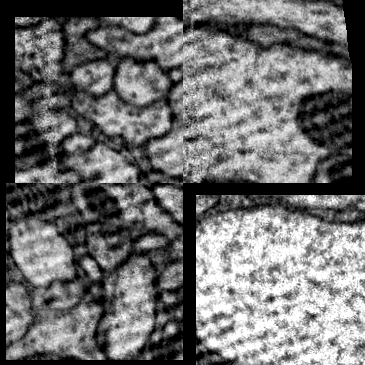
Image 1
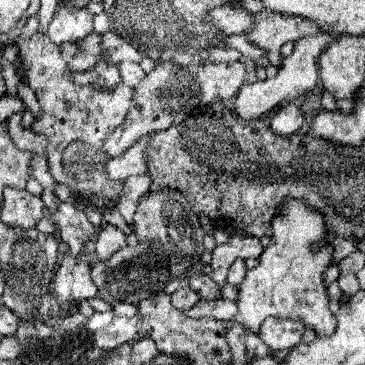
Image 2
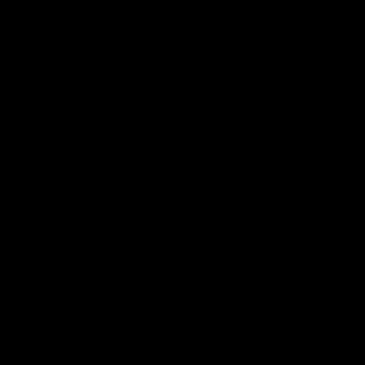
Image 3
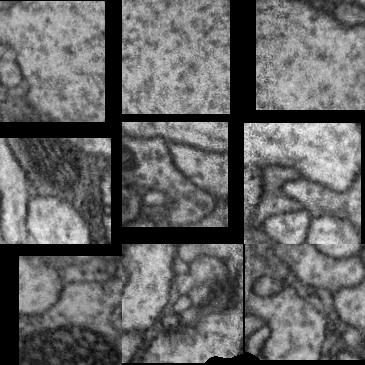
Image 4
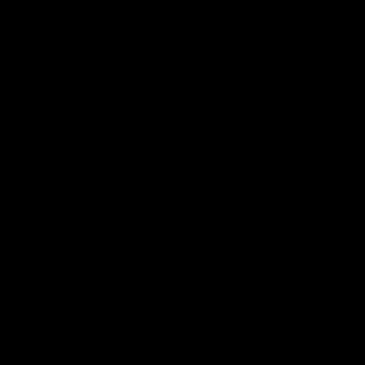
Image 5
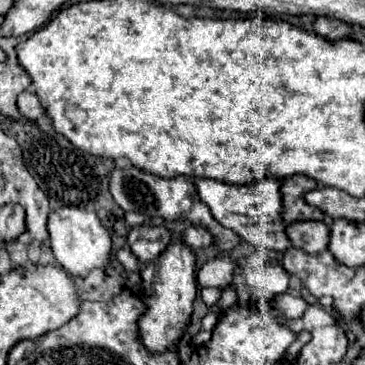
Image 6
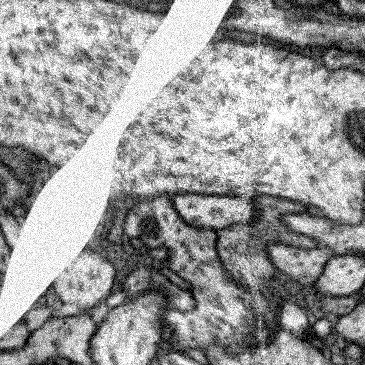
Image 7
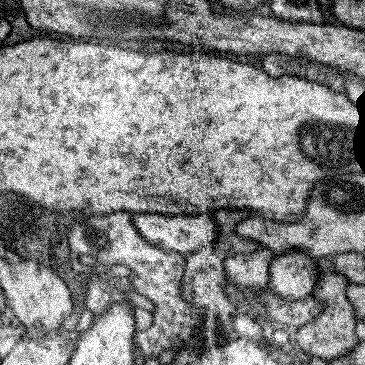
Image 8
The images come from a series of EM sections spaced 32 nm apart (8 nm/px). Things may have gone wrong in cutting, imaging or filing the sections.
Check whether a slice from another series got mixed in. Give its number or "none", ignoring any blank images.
2

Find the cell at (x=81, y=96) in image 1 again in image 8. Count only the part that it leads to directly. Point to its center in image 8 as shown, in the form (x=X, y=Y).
(x=297, y=313)

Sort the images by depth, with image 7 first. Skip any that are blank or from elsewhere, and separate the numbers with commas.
7, 8, 4, 1, 6

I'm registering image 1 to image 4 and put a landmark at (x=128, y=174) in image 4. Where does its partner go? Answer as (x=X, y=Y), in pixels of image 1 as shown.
(x=114, y=221)

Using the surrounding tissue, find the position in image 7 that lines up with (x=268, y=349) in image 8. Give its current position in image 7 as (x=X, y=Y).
(x=309, y=337)

